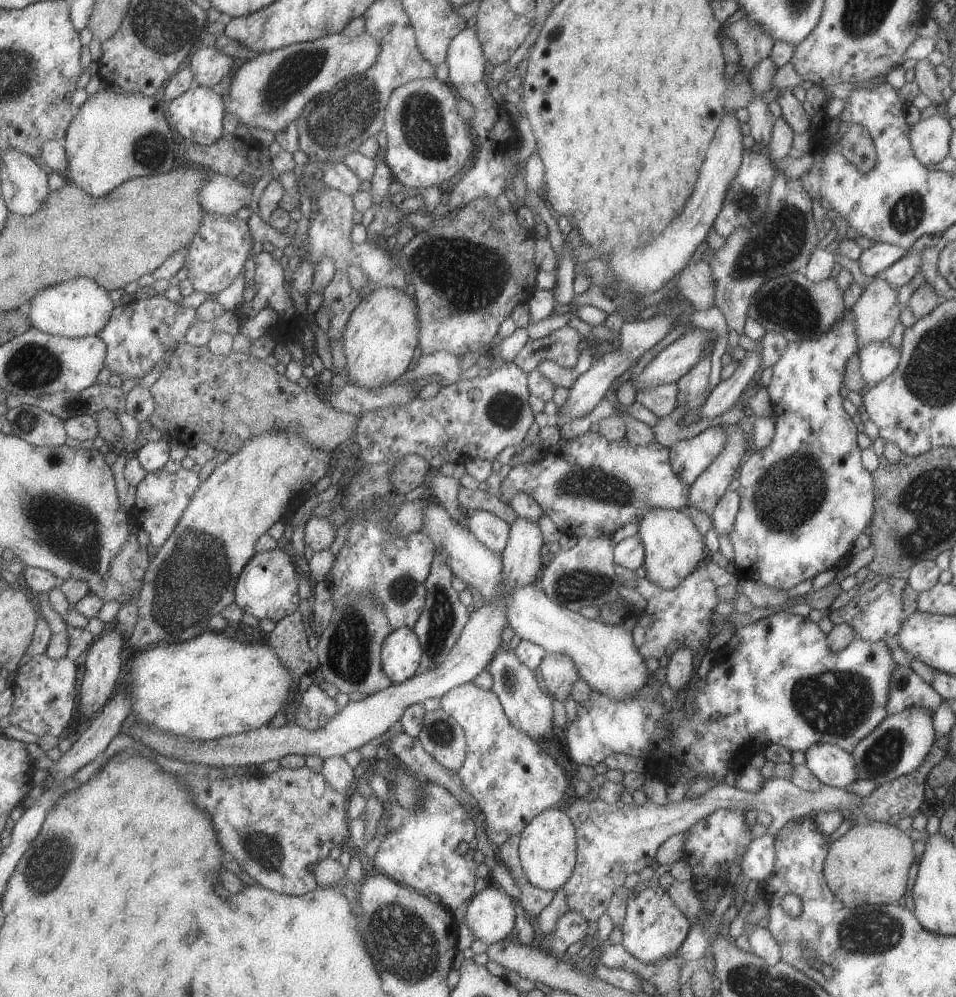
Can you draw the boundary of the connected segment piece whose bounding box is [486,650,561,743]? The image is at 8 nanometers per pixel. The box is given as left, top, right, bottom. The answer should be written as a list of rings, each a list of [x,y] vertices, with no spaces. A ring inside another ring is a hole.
[[[497,651],[486,669],[492,676],[491,690],[497,695],[506,719],[534,741],[559,741],[560,730],[553,726],[553,696],[546,694],[535,682],[535,672],[523,666],[513,651]]]

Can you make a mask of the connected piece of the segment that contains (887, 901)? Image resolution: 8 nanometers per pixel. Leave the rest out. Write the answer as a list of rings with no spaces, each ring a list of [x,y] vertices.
[[[887,823],[853,825],[828,848],[822,871],[833,896],[847,908],[859,905],[897,905],[907,888],[907,872],[913,864],[911,838],[907,831]]]

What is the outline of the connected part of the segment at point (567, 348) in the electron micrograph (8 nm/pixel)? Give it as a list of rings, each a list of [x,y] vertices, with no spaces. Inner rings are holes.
[[[570,326],[549,333],[549,338],[528,338],[513,363],[526,373],[545,360],[551,360],[568,369],[573,368],[580,353],[577,350],[580,339],[580,334]]]

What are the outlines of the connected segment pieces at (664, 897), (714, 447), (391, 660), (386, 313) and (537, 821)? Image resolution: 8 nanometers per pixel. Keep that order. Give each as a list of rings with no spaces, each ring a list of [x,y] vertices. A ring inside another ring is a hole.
[[[659,885],[632,890],[626,898],[626,915],[618,931],[618,941],[627,952],[644,963],[654,963],[669,955],[686,939],[690,929],[688,919],[673,904],[671,897]]]
[[[719,425],[708,427],[693,438],[677,441],[670,449],[670,469],[690,487],[724,449],[726,432]]]
[[[412,628],[392,630],[380,646],[380,663],[392,684],[402,683],[417,672],[422,655],[421,645]]]
[[[379,287],[363,297],[352,310],[341,338],[346,358],[342,374],[350,380],[347,384],[370,389],[398,379],[413,360],[419,325],[416,302],[404,290]]]
[[[556,807],[542,810],[518,834],[518,857],[529,884],[542,891],[561,889],[576,863],[575,827],[566,811]]]

